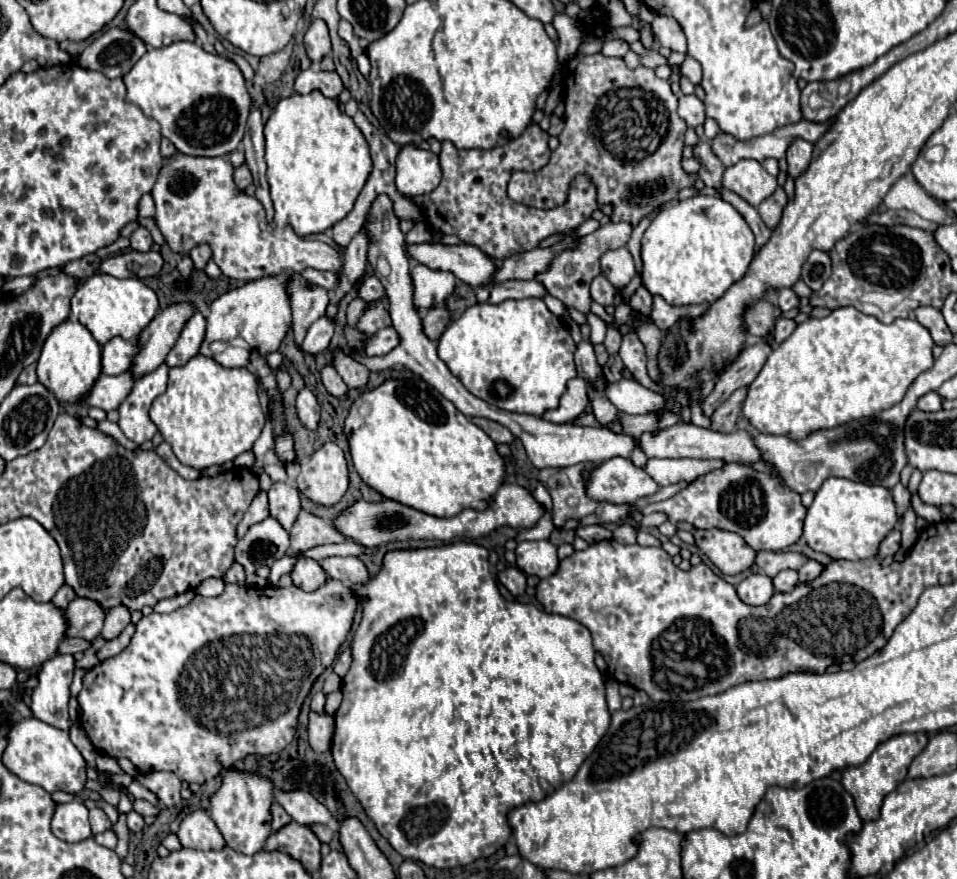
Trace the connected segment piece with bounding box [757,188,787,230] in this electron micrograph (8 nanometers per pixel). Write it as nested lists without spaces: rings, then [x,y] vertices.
[[[777,188],[767,200],[763,200],[757,208],[759,216],[763,218],[763,222],[773,230],[777,228],[777,224],[781,222],[781,216],[783,216],[783,208],[787,204],[787,196],[783,192],[783,188]]]

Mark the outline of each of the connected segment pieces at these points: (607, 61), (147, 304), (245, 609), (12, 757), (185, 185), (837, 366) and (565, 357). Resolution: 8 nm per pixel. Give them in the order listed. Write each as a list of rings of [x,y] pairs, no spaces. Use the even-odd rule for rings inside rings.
[[[577,54],[565,64],[563,92],[565,128],[557,136],[559,146],[551,154],[547,166],[543,166],[539,172],[513,172],[507,190],[511,200],[541,210],[557,208],[565,202],[571,180],[579,174],[585,174],[597,188],[597,202],[613,206],[609,216],[611,222],[629,222],[635,228],[643,218],[655,216],[661,206],[677,200],[679,190],[695,186],[699,174],[685,172],[681,166],[687,124],[677,114],[677,96],[671,92],[669,82],[657,78],[651,68],[637,66],[635,70],[629,70],[623,58],[607,58],[603,54]]]
[[[95,274],[83,286],[79,286],[75,296],[71,298],[71,316],[87,326],[87,330],[101,346],[115,336],[121,336],[123,340],[137,338],[139,332],[153,320],[157,310],[157,294],[139,278],[115,278],[107,274]]]
[[[327,578],[327,582],[321,584],[313,592],[305,592],[297,586],[289,586],[289,588],[265,586],[265,588],[245,588],[243,590],[239,584],[225,584],[225,592],[221,596],[205,598],[205,596],[195,594],[195,598],[187,606],[177,608],[169,614],[153,612],[151,616],[143,616],[137,622],[131,644],[121,654],[107,658],[101,664],[97,664],[95,668],[87,670],[87,674],[83,678],[83,690],[77,698],[79,708],[81,708],[79,722],[81,722],[83,730],[87,732],[87,736],[91,738],[91,744],[95,746],[95,750],[105,752],[113,758],[121,758],[121,756],[129,758],[141,774],[167,770],[167,772],[173,772],[179,780],[197,782],[197,784],[203,784],[205,780],[213,780],[219,774],[221,766],[227,768],[227,766],[243,760],[247,754],[267,756],[273,752],[281,752],[289,744],[289,740],[293,740],[293,736],[295,736],[301,704],[303,704],[305,696],[309,694],[313,682],[321,676],[321,672],[323,672],[321,666],[323,668],[332,666],[339,646],[345,642],[359,602],[361,602],[361,596],[353,594],[351,588],[343,586],[339,580],[333,580],[333,578]]]
[[[35,716],[31,718],[19,718],[11,724],[7,732],[7,746],[3,752],[3,764],[7,770],[11,770],[15,776],[29,784],[37,784],[45,788],[47,792],[65,790],[71,794],[79,794],[85,786],[85,760],[81,752],[73,746],[67,732],[61,732],[59,728],[53,728]]]
[[[179,154],[167,160],[159,172],[159,178],[153,186],[153,200],[155,200],[155,220],[161,232],[167,238],[167,244],[173,252],[187,254],[195,244],[207,242],[213,248],[213,258],[223,270],[225,276],[233,280],[257,280],[265,276],[277,276],[281,272],[303,272],[305,268],[315,268],[323,272],[333,272],[341,276],[343,268],[343,254],[323,242],[299,238],[289,226],[287,228],[273,228],[265,220],[265,210],[257,198],[239,192],[233,184],[233,166],[225,158],[195,158]]]
[[[853,306],[837,308],[827,318],[809,318],[783,344],[773,346],[761,372],[749,384],[743,414],[759,432],[787,434],[793,440],[819,428],[833,428],[849,420],[873,416],[899,404],[913,380],[933,366],[933,346],[929,330],[913,318],[897,318],[891,324],[883,324]]]
[[[505,300],[501,304],[475,304],[463,312],[439,338],[439,358],[449,366],[453,376],[477,398],[519,414],[541,416],[549,408],[559,406],[559,398],[565,392],[567,380],[577,376],[573,352],[575,342],[561,318],[553,316],[543,300]]]

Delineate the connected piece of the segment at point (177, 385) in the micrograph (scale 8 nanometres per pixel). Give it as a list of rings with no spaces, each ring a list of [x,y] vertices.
[[[201,354],[193,356],[185,366],[169,370],[167,390],[153,400],[149,416],[159,428],[163,440],[173,448],[179,462],[197,470],[205,470],[213,464],[221,466],[223,462],[235,460],[239,454],[251,450],[267,422],[257,396],[257,378],[247,368],[225,368],[213,358]]]

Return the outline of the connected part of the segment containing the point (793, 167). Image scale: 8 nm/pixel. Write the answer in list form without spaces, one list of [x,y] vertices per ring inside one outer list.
[[[795,140],[795,144],[787,150],[787,164],[789,164],[791,178],[801,176],[801,172],[805,172],[805,168],[809,168],[811,152],[813,152],[813,144],[809,144],[805,140]]]

